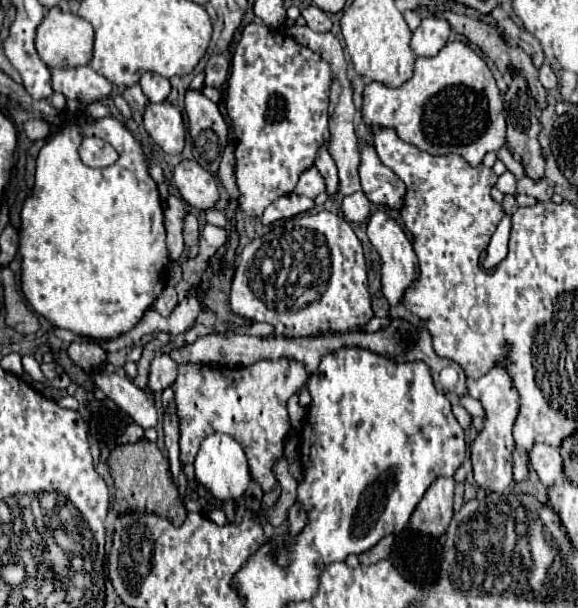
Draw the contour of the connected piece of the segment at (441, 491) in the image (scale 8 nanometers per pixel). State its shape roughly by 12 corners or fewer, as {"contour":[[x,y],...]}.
{"contour":[[452,477],[436,479],[410,519],[412,529],[444,535],[452,519]]}

